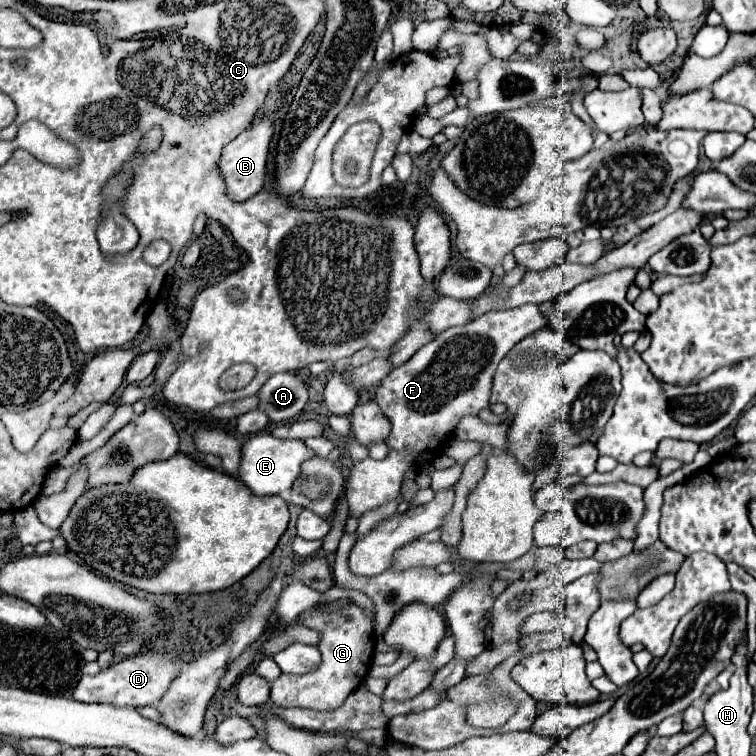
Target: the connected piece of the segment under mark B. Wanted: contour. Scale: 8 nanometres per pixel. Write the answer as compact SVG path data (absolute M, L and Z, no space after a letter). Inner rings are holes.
M256 116L252 126L244 130L240 136L236 136L222 152L220 158L220 168L230 192L230 198L236 202L242 202L256 192L260 192L266 184L266 164L268 164L268 152L270 152L270 142L274 136L274 120L270 116Z

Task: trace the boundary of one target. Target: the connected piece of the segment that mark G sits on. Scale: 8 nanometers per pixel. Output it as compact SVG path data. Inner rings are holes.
M354 602L340 612L340 616L328 616L320 612L320 606L312 608L312 612L302 614L306 626L322 632L322 642L318 644L322 652L322 664L318 670L308 672L304 676L282 674L272 682L270 700L278 708L312 708L318 712L336 710L344 704L344 700L364 682L370 670L370 660L374 652L374 624L368 612L358 608ZM370 636L370 644L368 644Z

